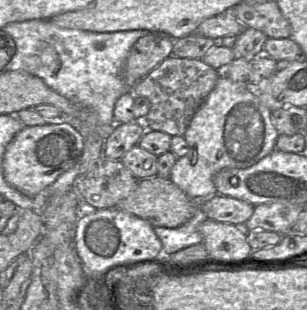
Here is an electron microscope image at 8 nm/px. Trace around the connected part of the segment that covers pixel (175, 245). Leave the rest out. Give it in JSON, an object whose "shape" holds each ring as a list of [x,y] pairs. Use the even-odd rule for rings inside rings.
{"shape":[[[199,203],[195,215],[187,223],[177,228],[154,227],[156,235],[162,242],[164,257],[189,246],[203,243],[199,226],[207,219]]]}

